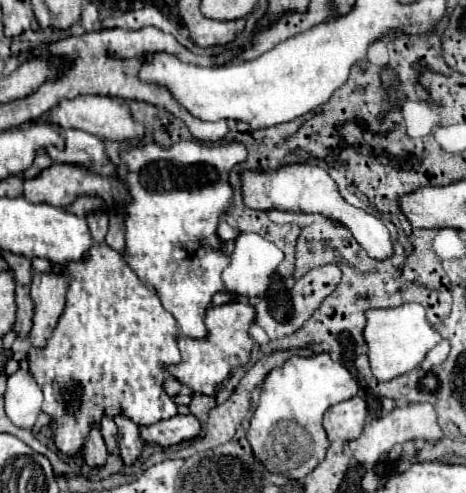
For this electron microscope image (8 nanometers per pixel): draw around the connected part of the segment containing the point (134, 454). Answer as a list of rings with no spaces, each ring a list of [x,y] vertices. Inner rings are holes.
[[[115,415],[113,421],[121,429],[121,441],[119,441],[121,459],[123,459],[123,463],[131,465],[137,461],[137,457],[141,455],[141,449],[143,449],[143,439],[139,435],[139,427],[125,415]]]

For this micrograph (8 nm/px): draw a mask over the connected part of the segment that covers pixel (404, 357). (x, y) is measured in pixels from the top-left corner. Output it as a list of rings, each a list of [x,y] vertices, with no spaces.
[[[409,303],[393,309],[371,309],[367,311],[367,355],[371,361],[371,371],[379,381],[389,381],[421,365],[429,349],[433,349],[443,337],[429,325],[425,317],[425,307],[419,303]]]

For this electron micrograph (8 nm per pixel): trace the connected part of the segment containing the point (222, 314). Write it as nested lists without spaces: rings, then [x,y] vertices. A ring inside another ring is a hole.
[[[233,301],[225,305],[213,305],[205,309],[203,321],[207,327],[207,337],[191,339],[191,337],[177,337],[177,345],[181,349],[181,363],[165,365],[165,371],[175,377],[179,383],[193,389],[193,393],[213,395],[217,385],[223,383],[231,369],[237,369],[249,361],[249,353],[253,341],[249,337],[249,325],[255,319],[255,311],[249,303]]]

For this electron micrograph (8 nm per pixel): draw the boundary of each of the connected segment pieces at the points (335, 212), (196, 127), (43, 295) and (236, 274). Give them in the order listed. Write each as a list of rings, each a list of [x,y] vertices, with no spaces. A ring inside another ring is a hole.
[[[293,163],[283,165],[275,171],[239,171],[241,179],[241,195],[243,203],[251,209],[267,211],[267,209],[279,209],[279,211],[293,211],[293,213],[319,213],[333,221],[343,223],[353,233],[355,241],[367,251],[373,259],[387,259],[393,255],[393,243],[389,237],[389,229],[381,219],[367,213],[365,209],[349,205],[343,195],[337,189],[337,183],[331,179],[327,169],[319,165],[307,165],[307,163]]]
[[[179,107],[179,113],[173,113],[177,115],[179,119],[185,121],[185,125],[189,127],[191,135],[203,143],[217,143],[221,139],[225,139],[229,127],[227,127],[227,121],[217,121],[217,123],[207,123],[207,121],[201,121],[197,117],[191,117],[187,113],[185,107]],[[187,115],[187,117],[185,117]]]
[[[35,273],[31,283],[31,299],[35,305],[33,327],[29,333],[29,343],[33,347],[45,347],[51,337],[59,315],[65,307],[65,291],[69,287],[69,277],[63,273]]]
[[[241,233],[235,239],[235,251],[231,253],[231,261],[225,267],[221,279],[225,283],[225,291],[237,297],[257,297],[263,295],[269,287],[269,277],[275,273],[277,265],[283,261],[281,249],[277,249],[271,241],[257,233]]]

